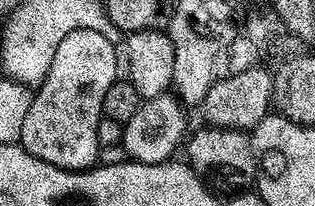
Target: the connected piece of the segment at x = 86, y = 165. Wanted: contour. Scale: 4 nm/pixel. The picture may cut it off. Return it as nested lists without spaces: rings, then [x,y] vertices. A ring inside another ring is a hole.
[[[77,30],[65,36],[64,39],[60,41],[59,48],[56,49],[55,58],[51,63],[50,71],[47,72],[46,78],[42,80],[41,85],[36,87],[33,99],[31,100],[31,108],[28,109],[27,118],[23,121],[22,136],[19,141],[21,147],[27,152],[31,152],[31,156],[35,156],[47,164],[55,164],[64,170],[88,170],[98,165],[97,133],[101,130],[101,122],[103,123],[102,110],[104,108],[104,96],[106,96],[107,90],[111,88],[113,82],[116,82],[119,78],[119,73],[117,73],[117,58],[119,62],[118,47],[107,40],[107,36],[103,36],[99,31]]]

